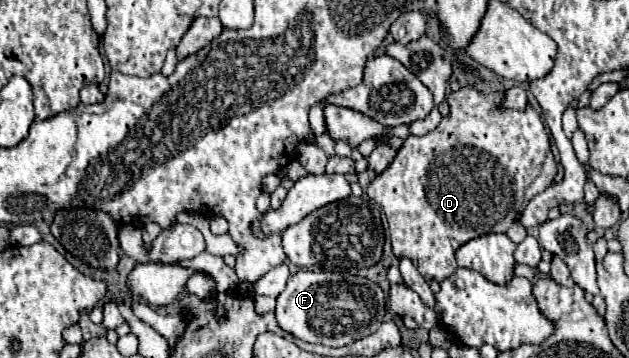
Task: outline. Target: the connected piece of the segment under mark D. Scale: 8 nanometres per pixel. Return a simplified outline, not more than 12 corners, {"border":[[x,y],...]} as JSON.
{"border":[[460,88],[366,188],[430,282],[558,166],[540,114]]}

